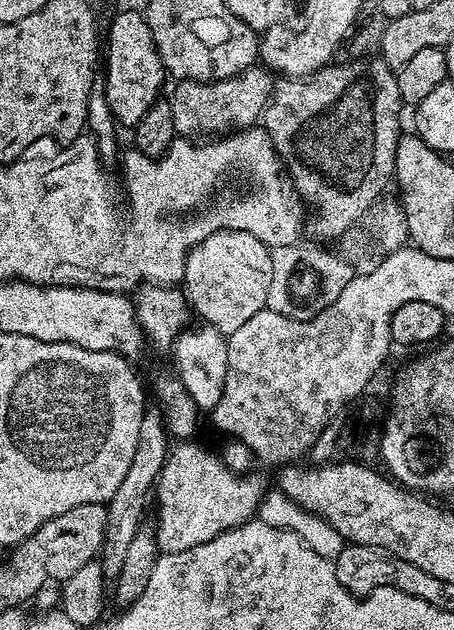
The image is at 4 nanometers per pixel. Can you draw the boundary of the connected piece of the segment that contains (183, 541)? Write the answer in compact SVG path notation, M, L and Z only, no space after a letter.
M178 442L170 450L155 484L155 538L158 548L165 553L203 545L224 531L250 522L263 498L262 492L253 491L251 480L240 479L225 471L224 465L215 456L208 455L199 444L193 442Z

